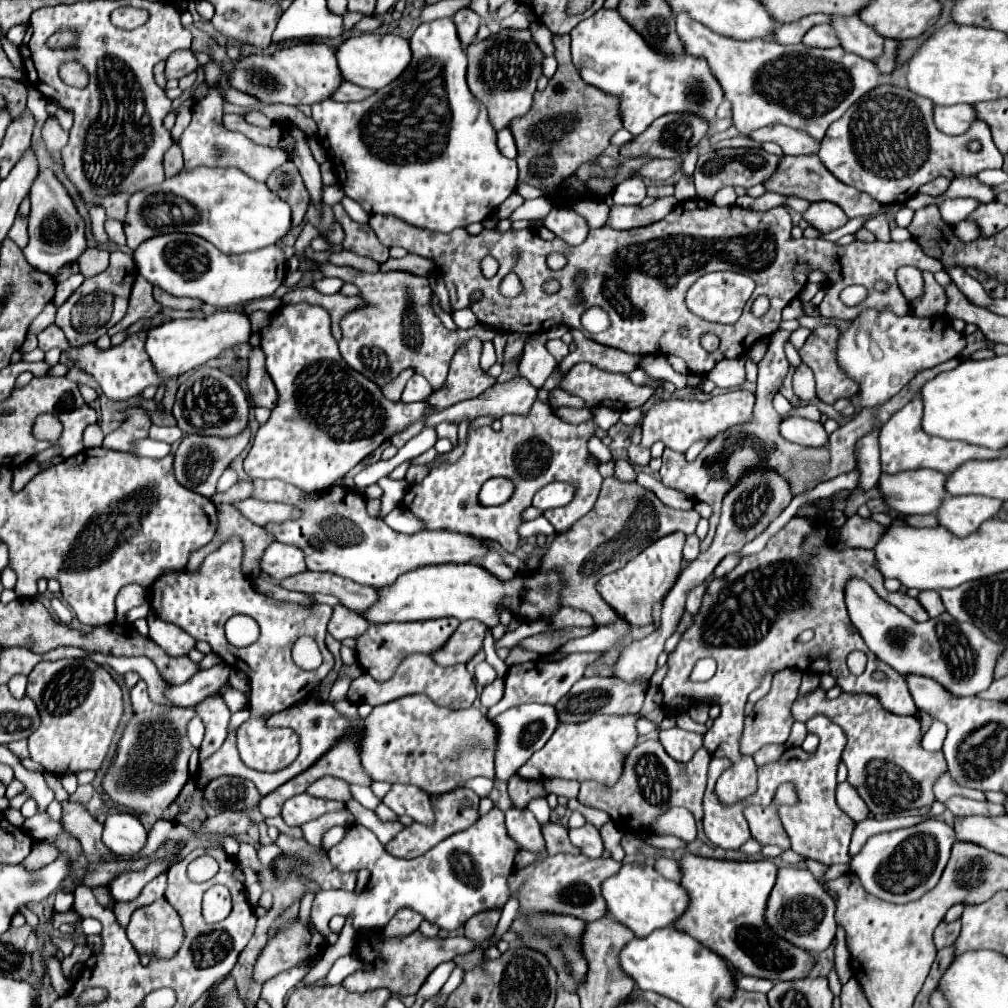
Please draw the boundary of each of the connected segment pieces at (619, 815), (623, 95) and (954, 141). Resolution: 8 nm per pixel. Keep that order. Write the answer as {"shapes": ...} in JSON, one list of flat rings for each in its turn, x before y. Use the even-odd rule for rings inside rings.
{"shapes":[[[643,741,635,747,635,751,629,753,629,759,625,761,623,777,613,787,601,787,599,783,581,783,581,791,577,795,579,803,585,803,589,807,607,811,609,817,623,825,627,831,649,835,653,833,655,821,671,807,685,807,693,813,696,821,703,818,703,793,707,783,707,765,711,761,711,755,705,747,701,747,691,761,679,763,673,757,669,757,659,741]],[[599,9,595,15,573,27,569,35,573,63,581,73,581,79,607,95,619,97,619,117,623,121,623,127,631,135,643,133,657,117,667,113,693,113,707,123,715,121,717,107,721,105,725,95,703,57,693,57,685,49,681,53,663,53,651,47,633,27,629,27,629,23,615,9]],[[881,85,863,95,827,129,817,155,839,181,869,193,881,205,905,203,923,183,937,177,953,181,977,175,983,169,1003,167,1003,155,995,147,985,121,973,123,965,135,951,137,935,127,933,107,933,101,915,95,907,87],[971,141,981,143,977,153,969,151]]]}

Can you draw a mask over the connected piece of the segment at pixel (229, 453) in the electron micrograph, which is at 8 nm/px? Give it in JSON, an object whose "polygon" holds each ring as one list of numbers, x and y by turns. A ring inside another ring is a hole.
{"polygon":[[245,429,241,435,233,437,233,439,215,439,215,437,201,437,201,435,185,435,177,453,175,453,175,475,177,481,195,491,201,493,203,497,213,497,215,495,215,487,217,487,217,479,221,477,221,473,229,467,231,459,235,459,247,445,249,441,249,429]]}

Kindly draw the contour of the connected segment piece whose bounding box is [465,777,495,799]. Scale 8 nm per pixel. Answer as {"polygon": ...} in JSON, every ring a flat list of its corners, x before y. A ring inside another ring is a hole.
{"polygon":[[475,777,475,779,469,779,467,783,465,783,465,787,469,787,469,789,473,789,481,799,483,797,489,797,489,793,491,793,491,789,495,787,493,783,491,783,491,779,485,779,485,777]]}

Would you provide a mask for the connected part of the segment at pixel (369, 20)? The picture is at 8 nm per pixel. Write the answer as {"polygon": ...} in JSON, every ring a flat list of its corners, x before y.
{"polygon":[[363,17,363,19,353,27,353,31,357,31,357,33,375,31,379,25,381,25,381,23,379,23,379,19,377,19,377,17]]}

